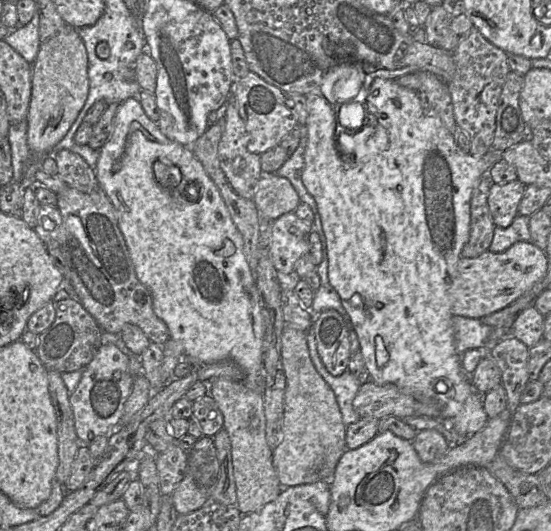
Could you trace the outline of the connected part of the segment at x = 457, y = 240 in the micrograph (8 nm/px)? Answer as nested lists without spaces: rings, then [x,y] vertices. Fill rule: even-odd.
[[[375,78],[370,85],[365,108],[351,110],[349,106],[355,104],[355,101],[340,106],[347,113],[349,122],[350,118],[357,117],[359,119],[362,117],[362,113],[364,113],[364,125],[361,127],[361,131],[352,137],[357,144],[353,153],[355,160],[349,160],[341,154],[337,144],[339,134],[344,129],[348,129],[339,124],[337,107],[340,104],[333,105],[319,92],[309,93],[306,99],[309,112],[306,121],[308,142],[304,153],[302,182],[306,190],[313,196],[321,216],[322,229],[327,242],[328,279],[351,318],[353,329],[360,343],[365,366],[370,374],[369,381],[377,384],[392,383],[408,394],[421,394],[434,398],[440,404],[440,417],[433,418],[442,418],[451,422],[458,434],[471,436],[480,431],[489,418],[482,404],[482,395],[472,384],[471,376],[463,370],[460,361],[461,354],[455,348],[450,286],[457,263],[462,257],[462,249],[469,240],[470,203],[473,191],[480,179],[486,176],[491,167],[502,159],[504,151],[490,149],[483,157],[474,157],[470,153],[463,152],[458,146],[453,133],[445,128],[441,119],[429,107],[428,103],[420,97],[419,93],[399,85],[396,80]],[[446,378],[452,387],[447,392],[441,392],[435,386],[438,386]]]

